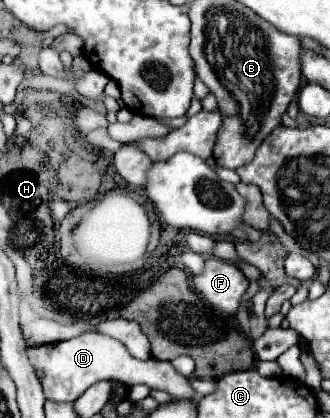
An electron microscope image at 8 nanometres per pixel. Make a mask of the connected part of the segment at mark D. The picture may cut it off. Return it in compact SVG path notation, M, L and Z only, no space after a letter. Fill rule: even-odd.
M86 332L76 338L64 340L64 342L54 342L54 344L44 344L44 346L34 346L26 350L30 356L30 364L36 368L36 372L42 374L42 386L46 392L46 400L54 402L74 402L86 388L100 380L118 380L126 386L134 384L148 384L150 388L164 390L174 398L196 398L198 394L190 388L188 380L180 376L170 362L158 362L154 358L140 362L130 356L126 346L110 336L104 334L94 334Z

